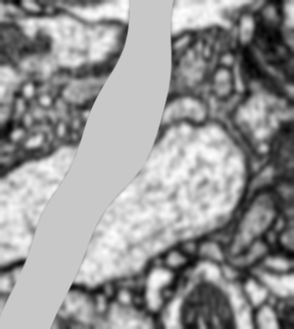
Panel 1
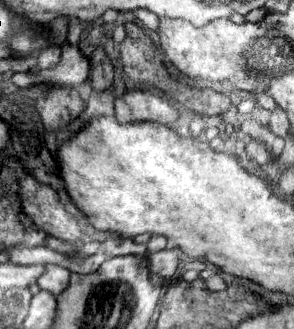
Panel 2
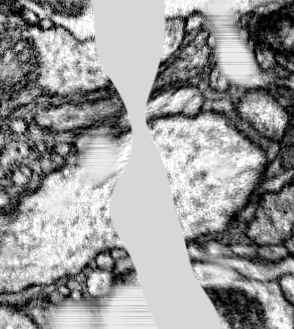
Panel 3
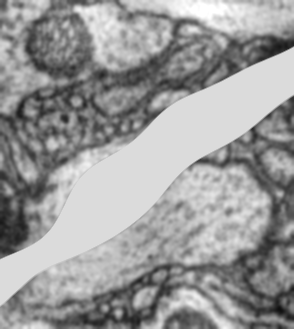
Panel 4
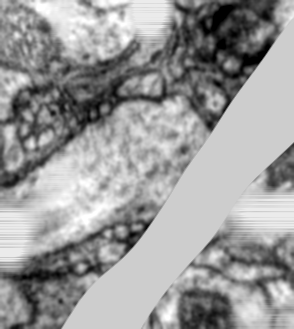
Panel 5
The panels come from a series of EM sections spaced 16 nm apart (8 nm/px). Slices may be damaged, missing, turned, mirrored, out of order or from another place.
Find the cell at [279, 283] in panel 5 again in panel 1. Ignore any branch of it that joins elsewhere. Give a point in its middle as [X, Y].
[256, 294]

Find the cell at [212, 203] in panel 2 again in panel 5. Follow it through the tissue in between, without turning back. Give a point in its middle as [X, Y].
[144, 160]

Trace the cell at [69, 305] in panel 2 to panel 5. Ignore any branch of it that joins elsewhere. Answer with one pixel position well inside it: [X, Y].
[206, 318]

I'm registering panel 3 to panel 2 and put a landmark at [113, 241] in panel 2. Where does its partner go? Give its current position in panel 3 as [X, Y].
[209, 245]

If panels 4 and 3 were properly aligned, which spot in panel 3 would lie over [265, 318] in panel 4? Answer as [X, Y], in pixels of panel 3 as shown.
[283, 267]

